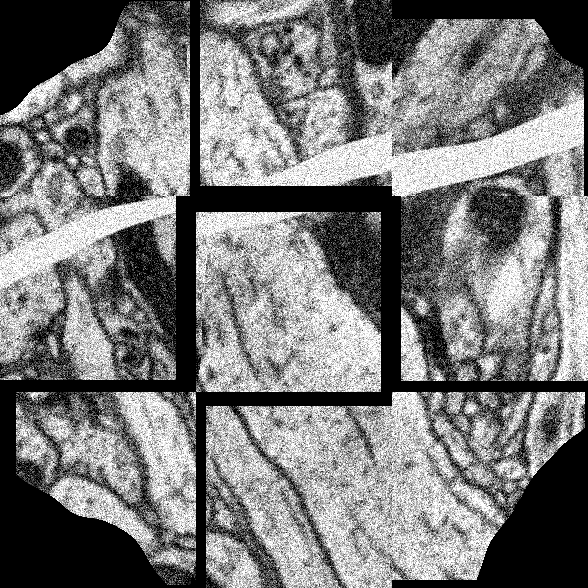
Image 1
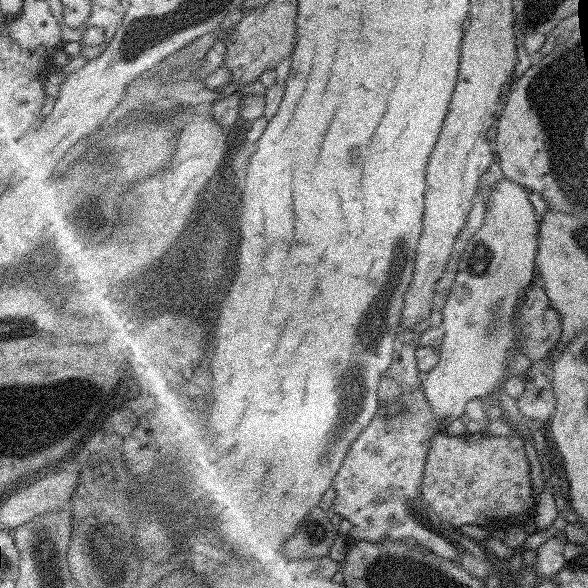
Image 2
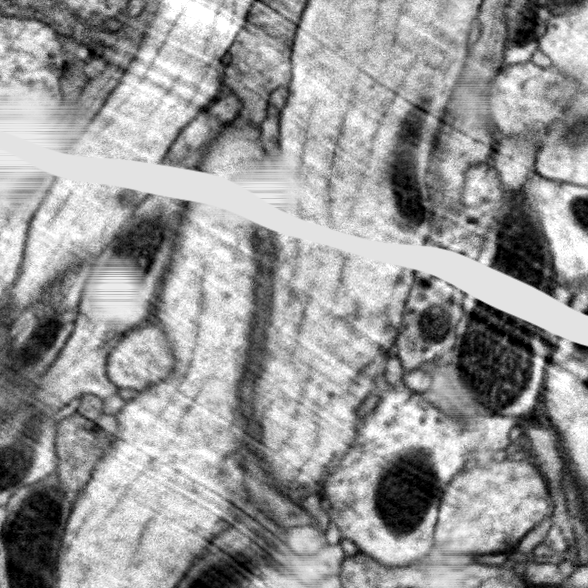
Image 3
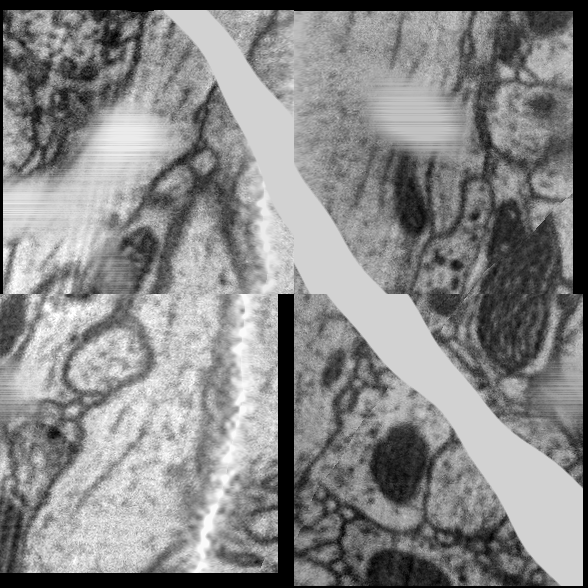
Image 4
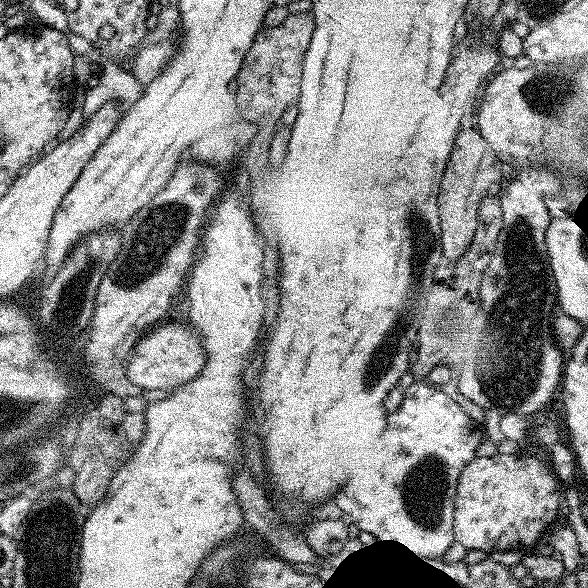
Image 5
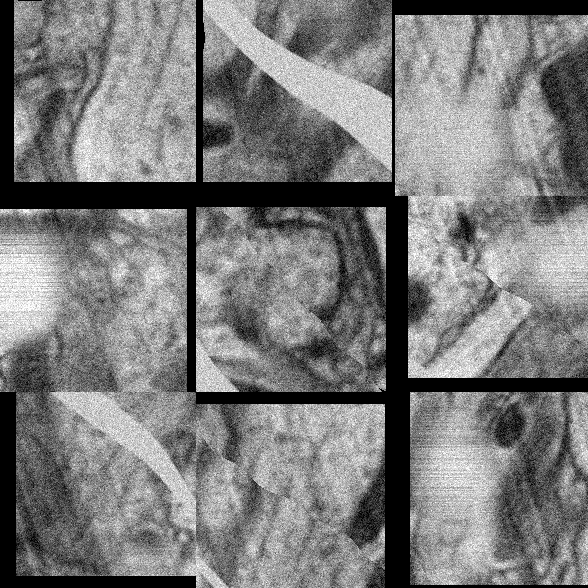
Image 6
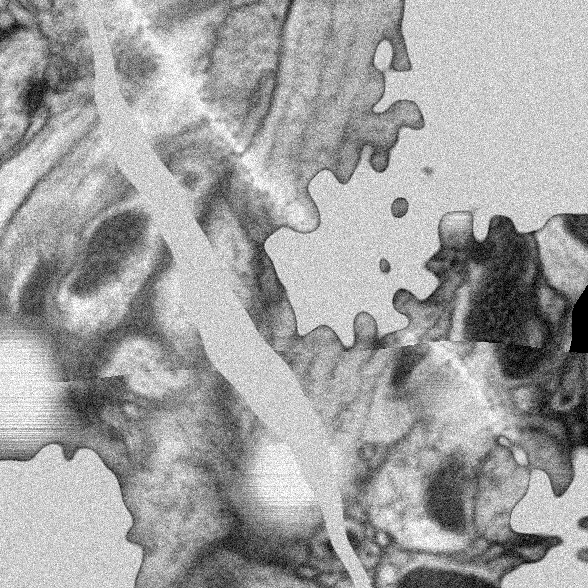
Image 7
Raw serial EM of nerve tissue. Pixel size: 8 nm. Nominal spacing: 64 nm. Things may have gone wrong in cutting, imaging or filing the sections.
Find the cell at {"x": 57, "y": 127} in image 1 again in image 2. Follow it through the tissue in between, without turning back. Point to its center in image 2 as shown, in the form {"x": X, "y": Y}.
{"x": 315, "y": 537}

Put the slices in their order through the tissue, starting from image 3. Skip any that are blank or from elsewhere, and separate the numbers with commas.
3, 4, 5, 7, 6, 2, 1

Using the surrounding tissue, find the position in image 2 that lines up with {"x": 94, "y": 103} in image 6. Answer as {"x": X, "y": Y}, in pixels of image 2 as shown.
{"x": 272, "y": 132}

